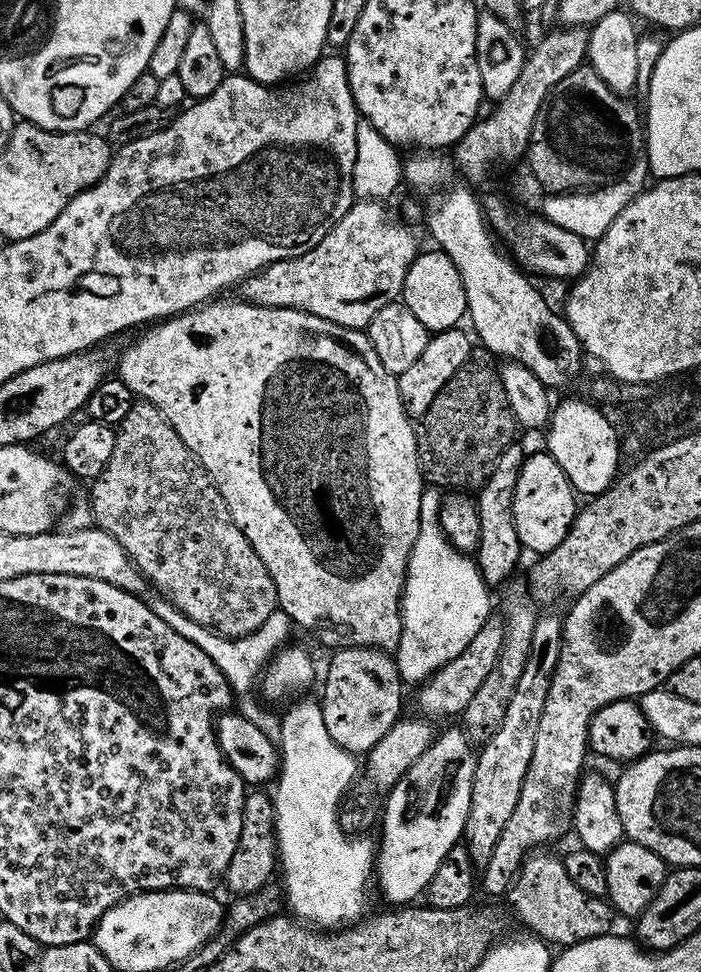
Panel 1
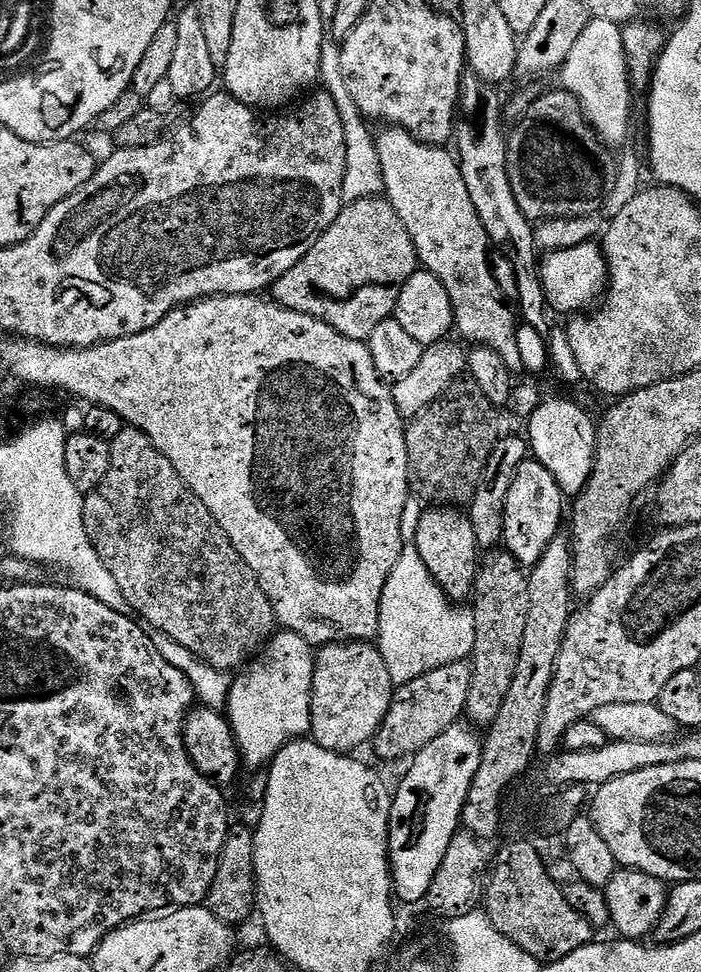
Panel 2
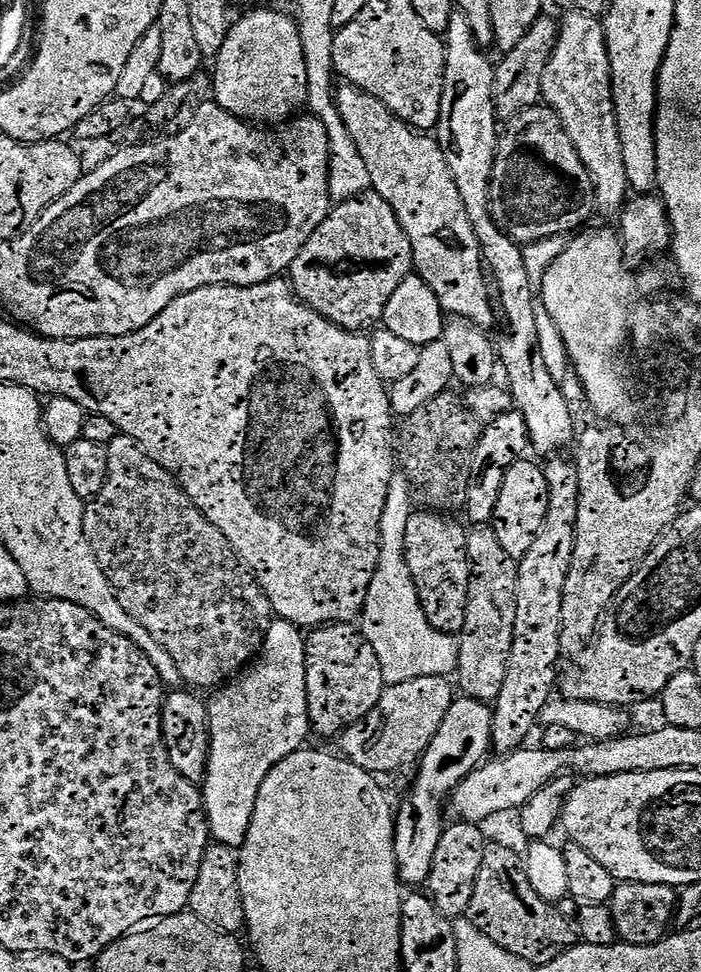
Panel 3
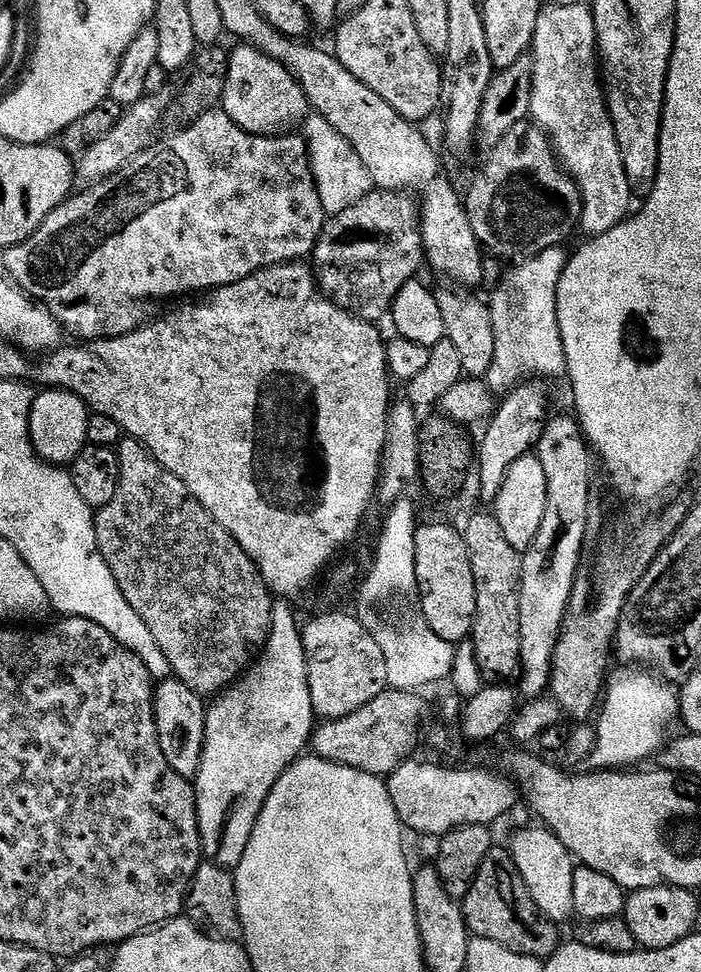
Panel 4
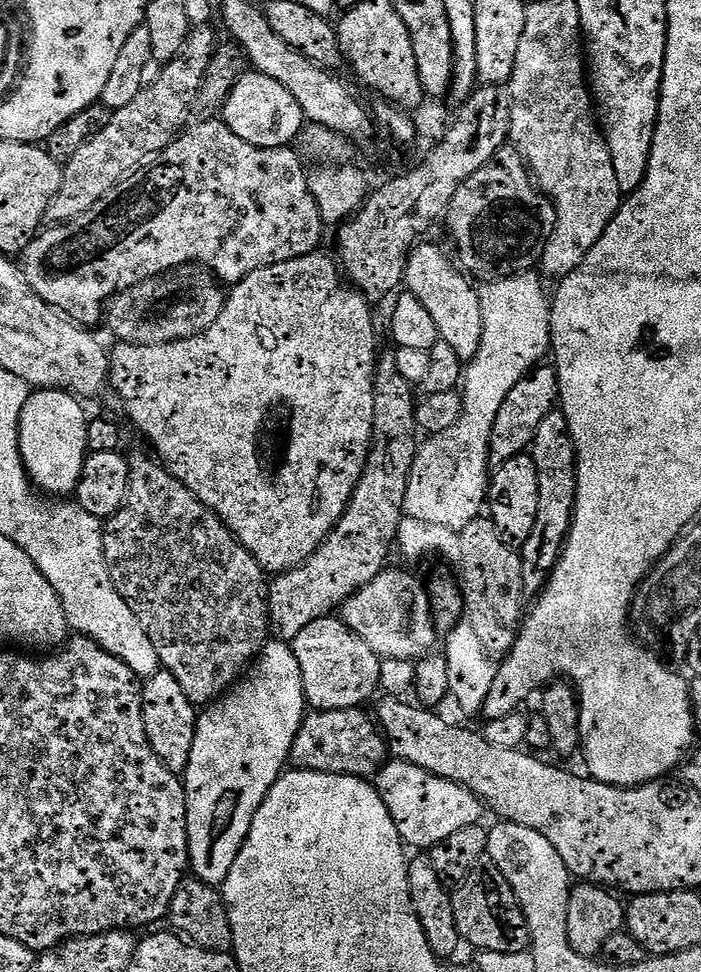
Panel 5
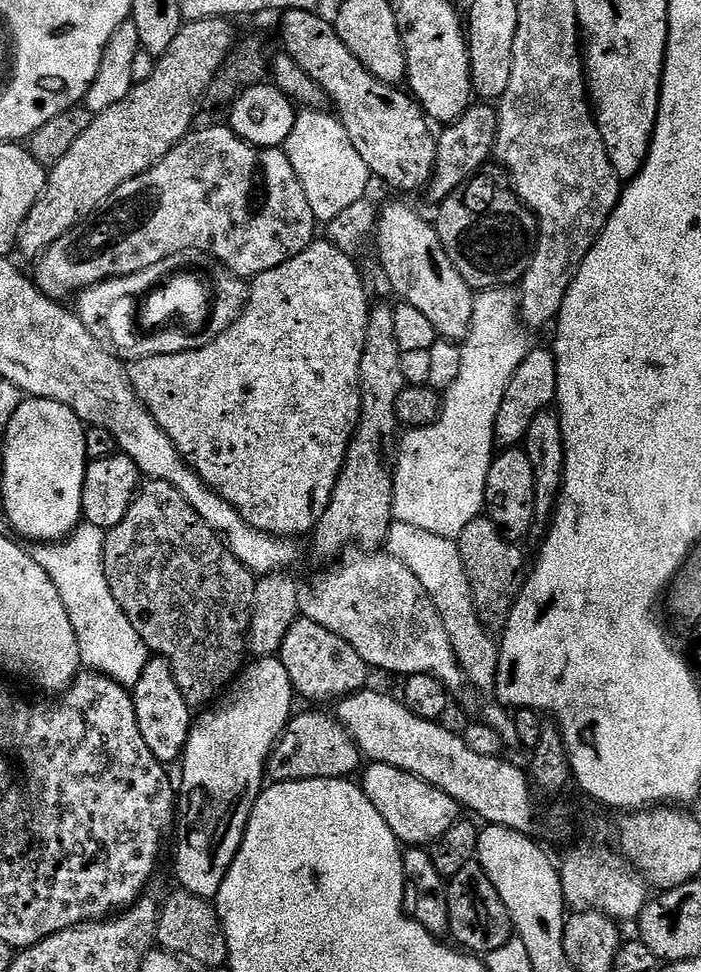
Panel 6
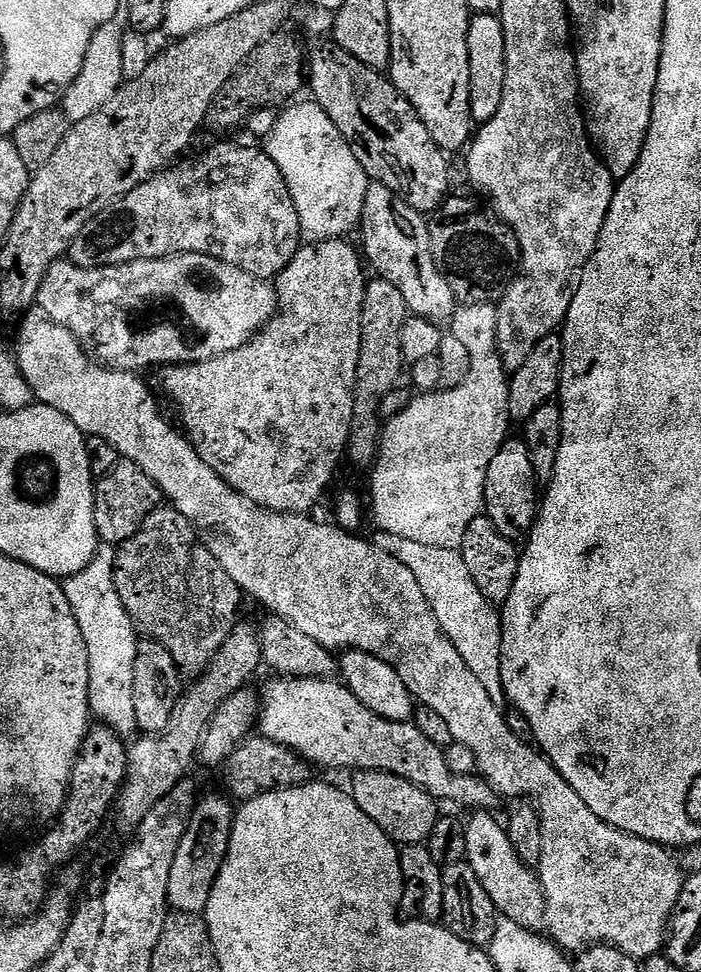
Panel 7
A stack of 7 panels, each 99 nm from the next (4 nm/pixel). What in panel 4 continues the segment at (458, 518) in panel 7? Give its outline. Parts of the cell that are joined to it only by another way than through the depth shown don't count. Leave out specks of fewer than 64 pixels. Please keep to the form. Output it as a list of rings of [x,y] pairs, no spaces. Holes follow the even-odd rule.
[[[557,246],[517,263],[487,301],[494,322],[494,360],[486,377],[488,387],[504,394],[529,378],[567,377],[566,354],[558,330],[558,282],[568,265],[569,253]]]

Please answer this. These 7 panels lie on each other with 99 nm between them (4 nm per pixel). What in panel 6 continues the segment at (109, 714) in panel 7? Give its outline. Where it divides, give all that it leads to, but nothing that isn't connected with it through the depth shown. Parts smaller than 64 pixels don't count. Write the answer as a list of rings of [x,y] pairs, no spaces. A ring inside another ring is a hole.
[[[86,522],[61,542],[37,543],[31,553],[38,566],[50,574],[66,612],[70,614],[70,622],[80,643],[83,667],[101,676],[109,676],[131,690],[144,673],[150,653],[110,590],[104,569],[105,535],[105,529]]]

